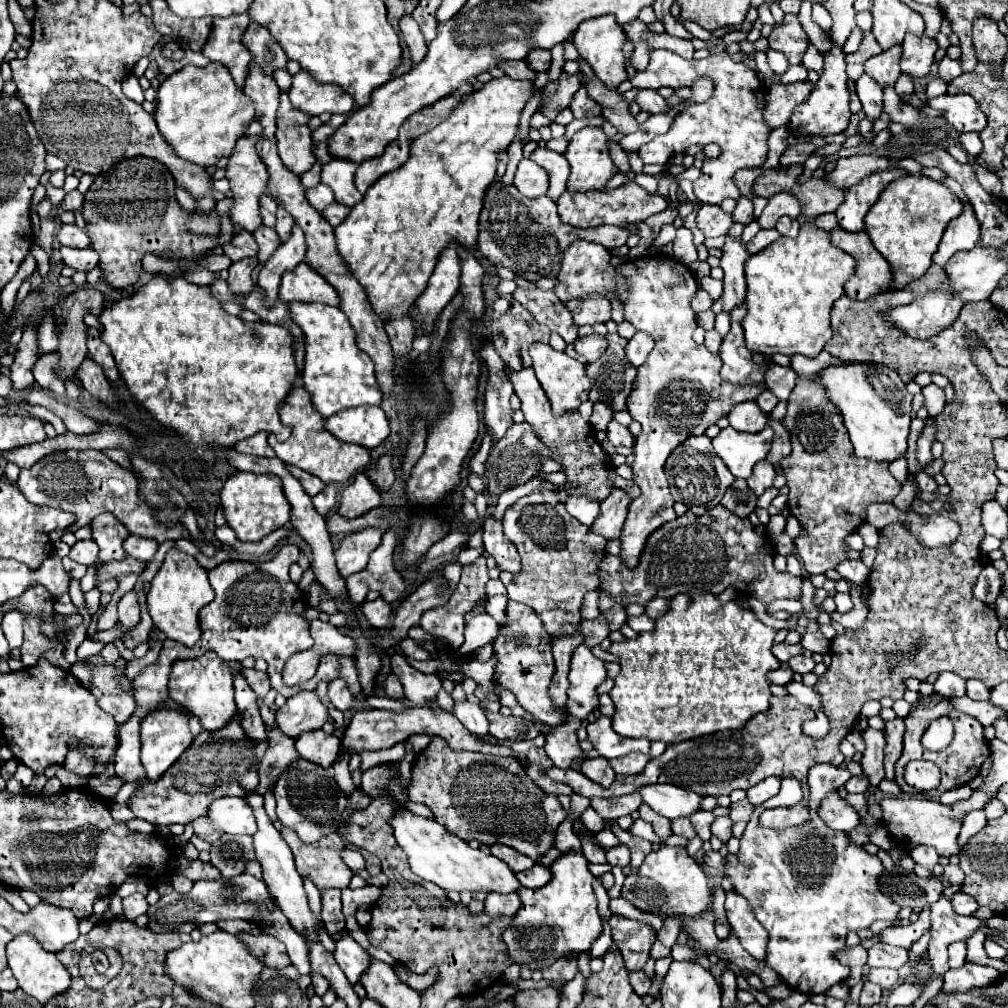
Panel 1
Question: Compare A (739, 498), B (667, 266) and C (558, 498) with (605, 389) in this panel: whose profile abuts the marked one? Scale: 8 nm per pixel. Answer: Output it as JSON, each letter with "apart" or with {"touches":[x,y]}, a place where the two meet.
{"A":"apart","B":{"touches":[630,389]},"C":"apart"}

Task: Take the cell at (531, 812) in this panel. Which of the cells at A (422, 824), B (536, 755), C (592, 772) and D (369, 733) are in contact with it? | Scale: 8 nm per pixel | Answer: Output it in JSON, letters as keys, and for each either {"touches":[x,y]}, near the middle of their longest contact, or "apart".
{"A":{"touches":[449,830]},"B":{"touches":[537,784]},"C":"apart","D":{"touches":[462,749]}}

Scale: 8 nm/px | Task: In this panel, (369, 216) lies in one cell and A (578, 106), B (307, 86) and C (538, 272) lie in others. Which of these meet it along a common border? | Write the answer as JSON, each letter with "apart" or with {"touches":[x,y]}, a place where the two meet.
{"A":"apart","B":"apart","C":{"touches":[480,211]}}

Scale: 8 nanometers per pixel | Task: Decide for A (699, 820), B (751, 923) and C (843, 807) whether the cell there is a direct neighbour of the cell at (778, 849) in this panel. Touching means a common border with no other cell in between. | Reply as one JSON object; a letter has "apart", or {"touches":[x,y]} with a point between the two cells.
{"A":"apart","B":{"touches":[756,919]},"C":{"touches":[824,821]}}

